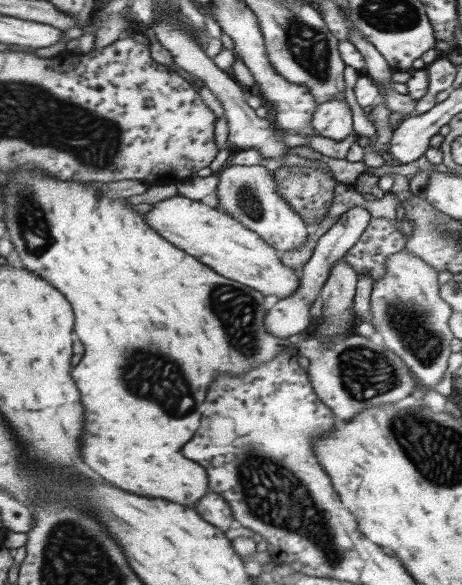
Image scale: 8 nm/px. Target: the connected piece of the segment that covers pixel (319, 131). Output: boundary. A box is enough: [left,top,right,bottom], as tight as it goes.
[313,96,352,141]

